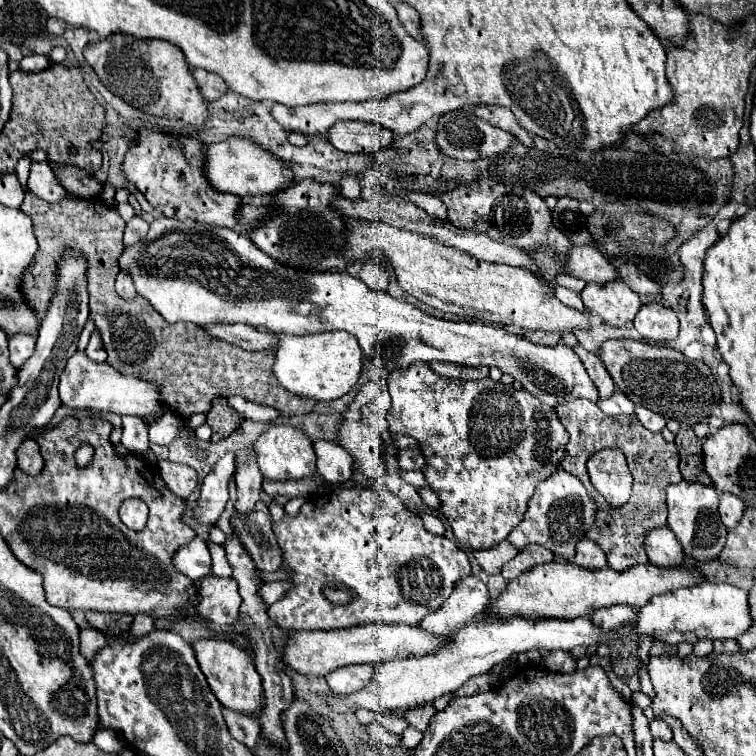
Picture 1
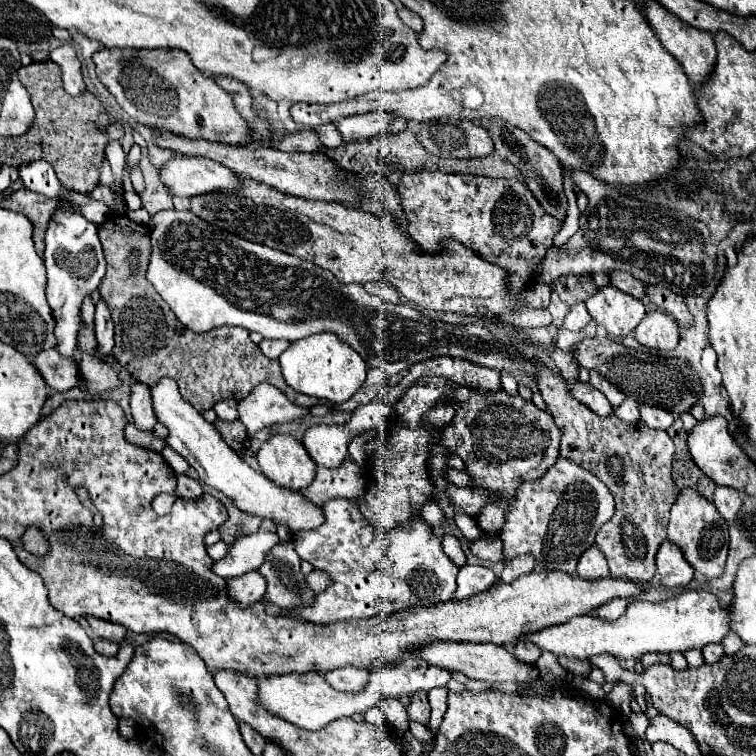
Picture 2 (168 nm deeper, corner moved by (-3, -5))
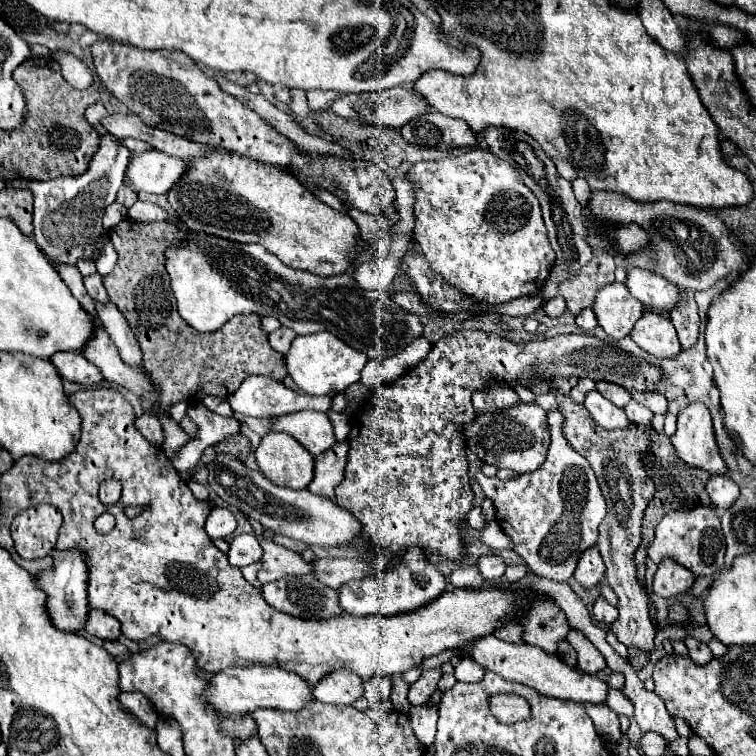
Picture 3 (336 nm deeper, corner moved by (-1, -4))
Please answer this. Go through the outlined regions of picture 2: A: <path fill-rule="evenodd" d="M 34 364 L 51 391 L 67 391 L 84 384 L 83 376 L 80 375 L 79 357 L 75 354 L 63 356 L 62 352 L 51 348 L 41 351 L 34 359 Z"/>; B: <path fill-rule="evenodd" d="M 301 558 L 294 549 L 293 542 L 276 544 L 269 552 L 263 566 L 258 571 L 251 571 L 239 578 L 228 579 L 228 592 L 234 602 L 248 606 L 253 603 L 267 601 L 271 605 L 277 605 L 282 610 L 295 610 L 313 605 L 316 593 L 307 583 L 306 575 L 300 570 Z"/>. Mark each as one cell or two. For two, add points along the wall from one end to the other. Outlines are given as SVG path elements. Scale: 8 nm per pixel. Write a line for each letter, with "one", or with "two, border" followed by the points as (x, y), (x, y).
A: one
B: two, border (258, 571), (266, 580), (263, 599)

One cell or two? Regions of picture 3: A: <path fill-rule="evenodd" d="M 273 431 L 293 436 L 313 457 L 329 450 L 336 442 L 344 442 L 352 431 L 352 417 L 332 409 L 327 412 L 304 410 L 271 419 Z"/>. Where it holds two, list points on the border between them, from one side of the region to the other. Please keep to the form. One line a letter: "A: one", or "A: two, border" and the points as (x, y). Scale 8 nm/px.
A: two, border (325, 412), (332, 424), (332, 433), (337, 441)

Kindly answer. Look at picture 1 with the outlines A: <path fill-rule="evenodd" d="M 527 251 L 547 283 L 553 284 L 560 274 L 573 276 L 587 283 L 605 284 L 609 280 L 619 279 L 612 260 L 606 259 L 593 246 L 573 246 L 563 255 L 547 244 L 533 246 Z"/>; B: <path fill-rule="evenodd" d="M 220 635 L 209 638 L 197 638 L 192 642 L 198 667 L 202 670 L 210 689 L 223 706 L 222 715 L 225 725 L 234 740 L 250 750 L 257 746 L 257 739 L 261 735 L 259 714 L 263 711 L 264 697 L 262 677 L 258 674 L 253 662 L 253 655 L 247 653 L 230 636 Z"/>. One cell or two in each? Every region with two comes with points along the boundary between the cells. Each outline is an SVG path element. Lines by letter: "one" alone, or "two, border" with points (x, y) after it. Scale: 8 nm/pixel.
A: one
B: two, border (223, 707), (225, 706), (235, 711), (245, 713), (256, 712), (258, 714)

